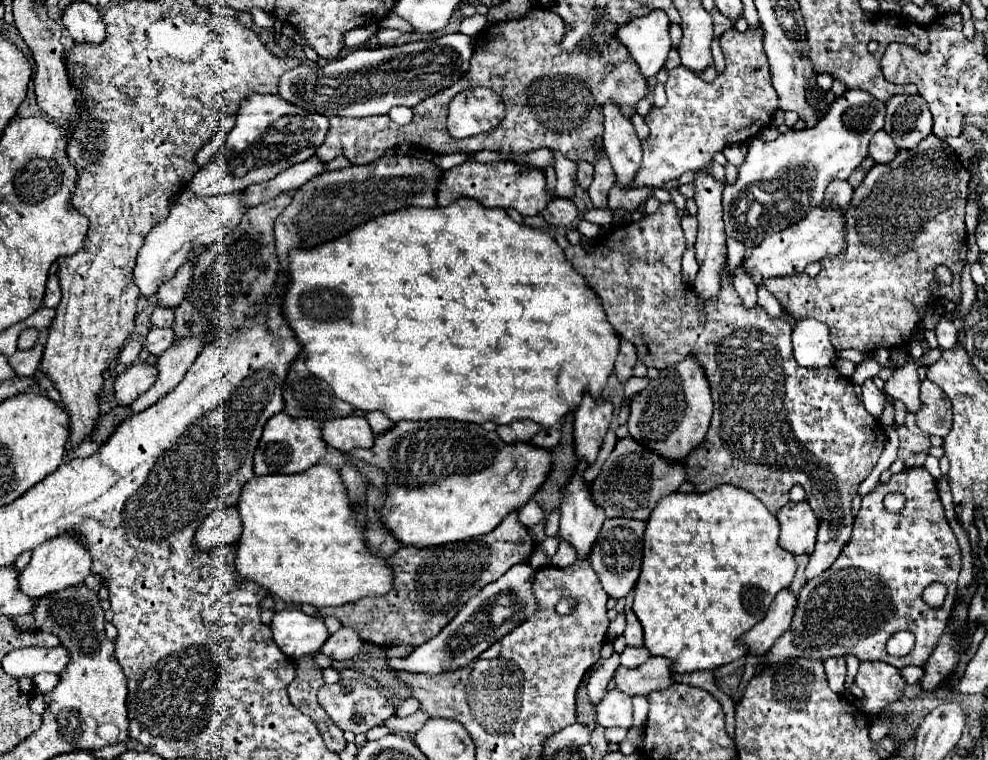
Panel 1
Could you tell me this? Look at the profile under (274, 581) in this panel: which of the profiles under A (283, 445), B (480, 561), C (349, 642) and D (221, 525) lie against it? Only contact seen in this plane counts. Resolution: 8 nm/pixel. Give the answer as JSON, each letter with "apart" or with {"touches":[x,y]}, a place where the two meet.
{"A":{"touches":[288,473]},"B":{"touches":[367,596]},"C":"apart","D":{"touches":[241,524]}}

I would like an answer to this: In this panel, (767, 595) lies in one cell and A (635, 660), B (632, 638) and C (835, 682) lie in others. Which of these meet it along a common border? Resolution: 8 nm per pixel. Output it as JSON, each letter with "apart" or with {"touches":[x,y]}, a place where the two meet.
{"A":{"touches":[647,649]},"B":{"touches":[636,615]},"C":"apart"}

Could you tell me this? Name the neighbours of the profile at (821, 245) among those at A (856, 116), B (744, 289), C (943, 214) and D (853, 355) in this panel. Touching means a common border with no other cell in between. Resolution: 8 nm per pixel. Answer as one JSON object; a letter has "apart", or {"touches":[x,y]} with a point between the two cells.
{"A":{"touches":[786,227]},"B":{"touches":[749,276]},"C":{"touches":[843,238]},"D":"apart"}

